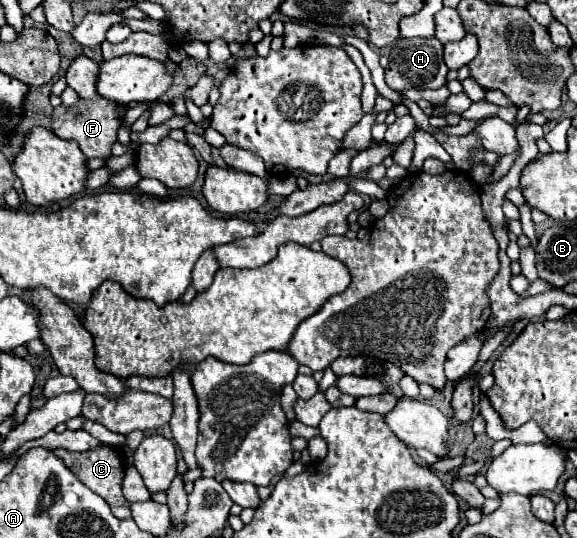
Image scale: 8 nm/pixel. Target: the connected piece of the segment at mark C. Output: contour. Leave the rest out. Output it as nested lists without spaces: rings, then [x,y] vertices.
[[[99,445],[99,447],[83,451],[83,453],[73,453],[73,451],[65,451],[65,449],[57,449],[55,455],[59,459],[63,459],[63,463],[79,477],[79,481],[83,485],[87,485],[91,491],[95,491],[97,495],[101,495],[109,503],[109,507],[111,507],[115,517],[119,517],[119,519],[129,519],[131,517],[129,503],[127,503],[127,499],[121,493],[121,481],[123,481],[123,475],[125,475],[123,459],[121,459],[121,455],[111,445]]]

